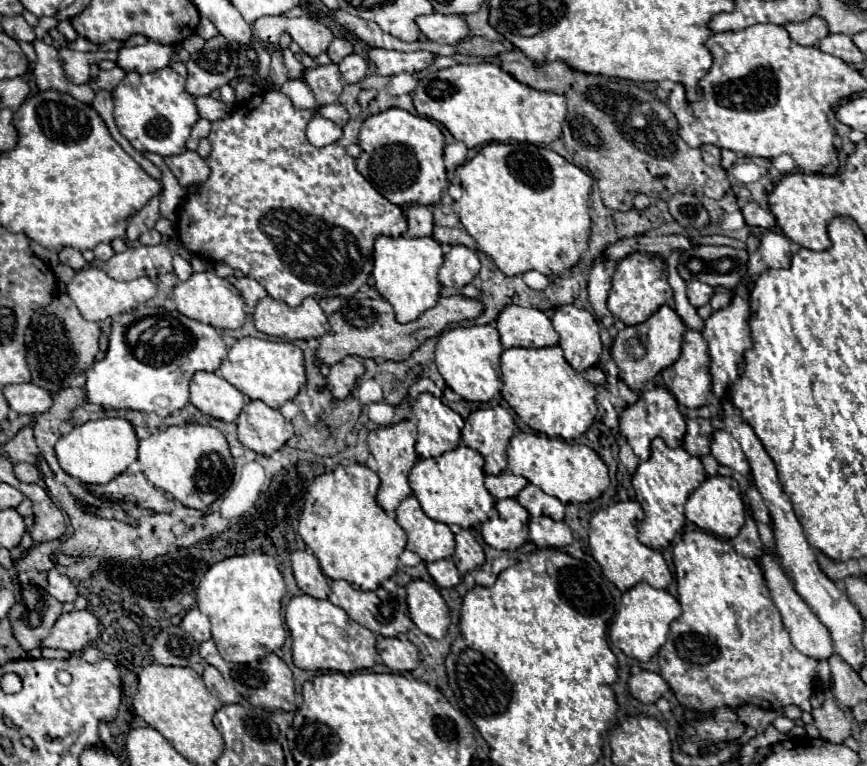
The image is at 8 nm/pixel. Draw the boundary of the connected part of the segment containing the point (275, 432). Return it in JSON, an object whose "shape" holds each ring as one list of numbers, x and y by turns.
{"shape":[[250,401,236,417,238,441,260,455,272,455,292,435,288,421,278,409,268,407,262,401]]}

